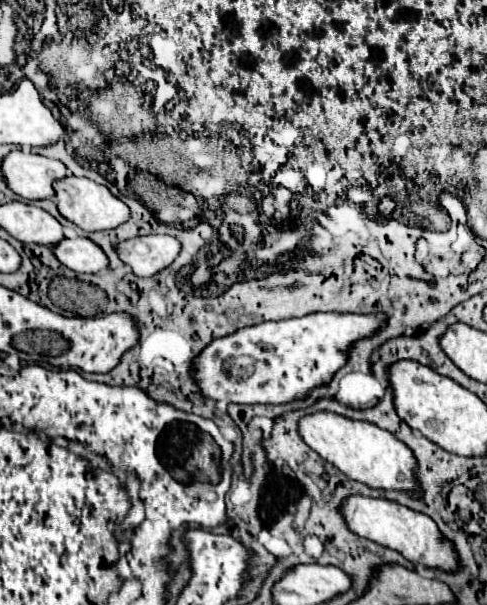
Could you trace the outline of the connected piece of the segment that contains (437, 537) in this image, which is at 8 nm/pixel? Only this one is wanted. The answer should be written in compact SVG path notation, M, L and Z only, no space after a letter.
M366 496L348 498L342 508L342 514L352 532L400 552L412 564L422 564L426 568L436 568L436 570L444 570L444 572L460 570L460 558L456 556L454 544L438 530L436 522L426 514L414 512L414 510L410 510L402 504L390 502L390 500L366 498Z

